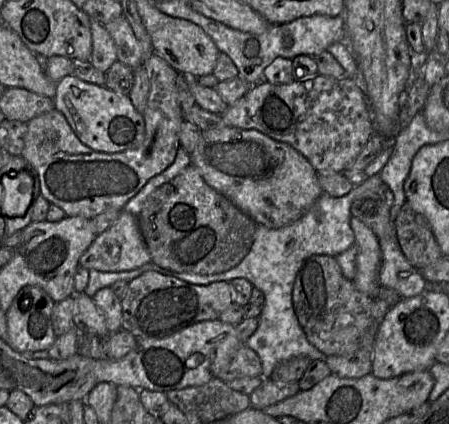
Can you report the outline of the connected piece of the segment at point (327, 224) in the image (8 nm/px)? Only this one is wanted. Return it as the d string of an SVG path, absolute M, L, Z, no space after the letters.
M379 174L373 175L365 182L355 187L345 196L333 197L323 192L313 206L294 223L271 229L258 225L255 239L249 253L236 267L219 274L198 275L173 272L159 267L152 262L135 270L123 272L101 272L90 270L89 282L85 293L93 297L97 291L109 287L117 281L129 283L146 271L156 272L174 277L194 285L209 285L215 282L230 282L237 278L247 279L252 285L261 290L265 301L259 316L259 325L253 335L247 340L246 346L254 350L260 358L263 379L271 376L275 367L282 361L297 356L307 356L312 361L325 360L326 356L312 346L306 338L293 309L292 289L296 274L303 262L312 255L328 255L336 257L354 245L355 235L350 226L351 205L362 197L379 199L378 191L385 183Z

